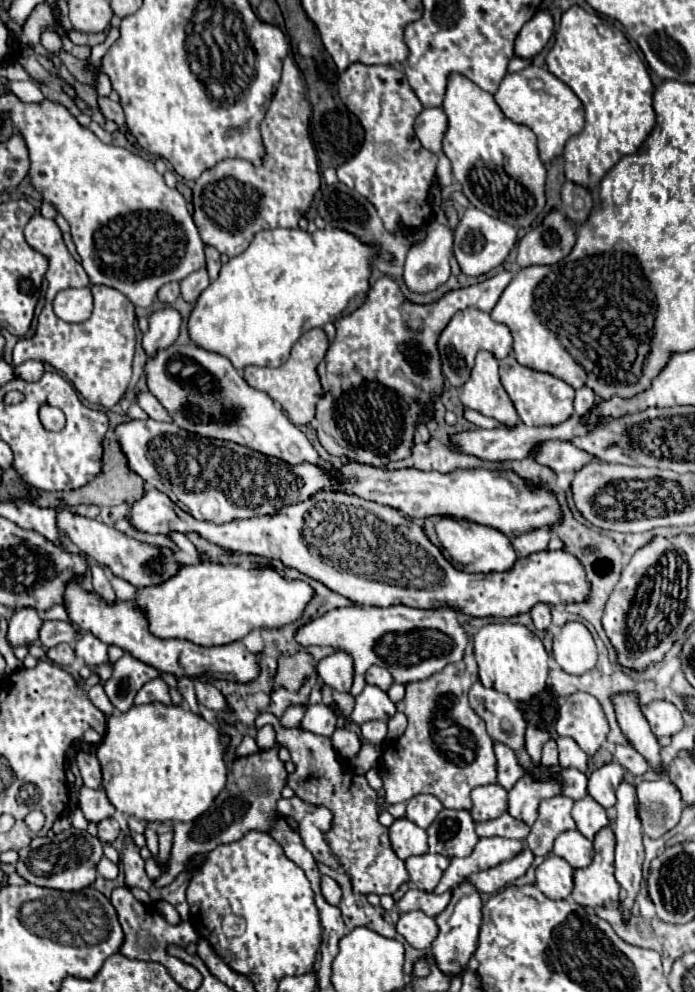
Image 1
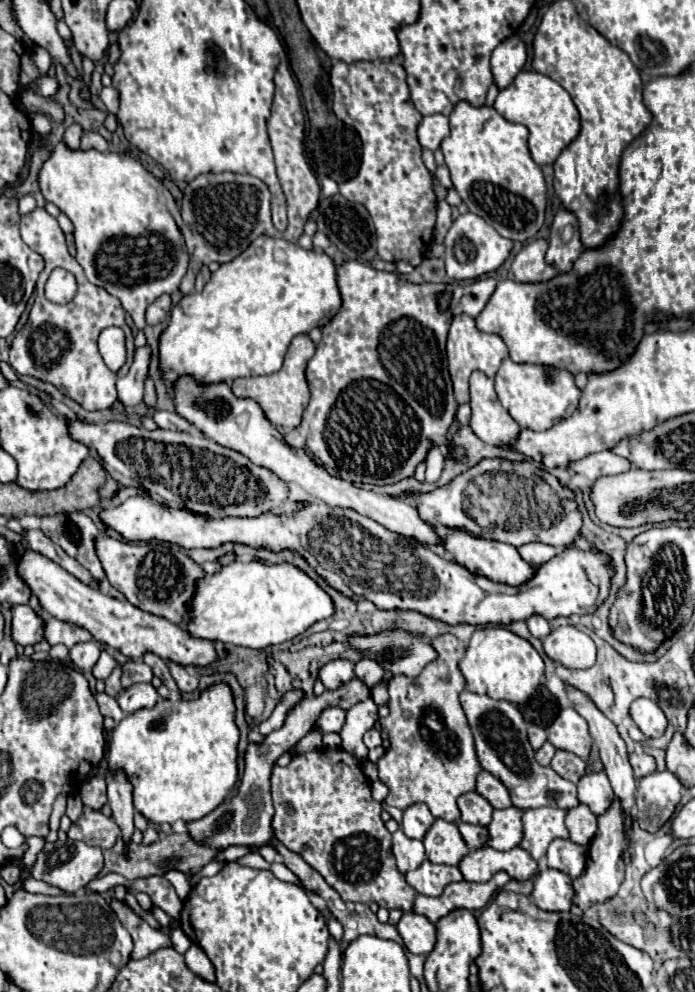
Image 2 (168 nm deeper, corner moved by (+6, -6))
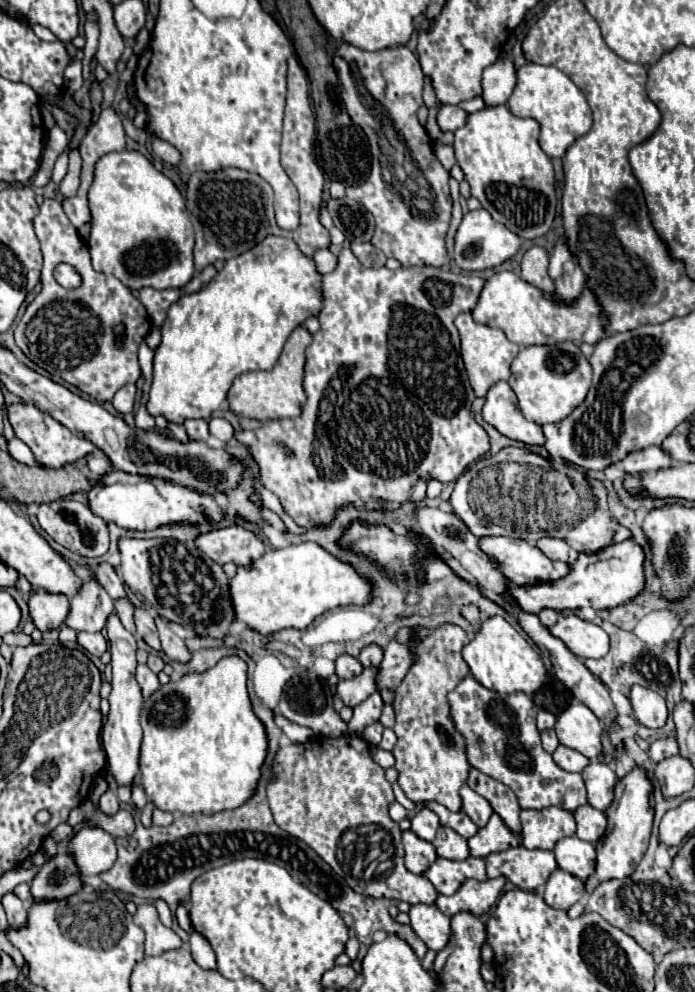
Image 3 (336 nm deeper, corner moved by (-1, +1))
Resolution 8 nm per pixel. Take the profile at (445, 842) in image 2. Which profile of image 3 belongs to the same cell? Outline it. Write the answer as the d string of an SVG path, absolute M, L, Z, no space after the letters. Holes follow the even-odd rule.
M441 827L433 839L433 847L437 849L439 857L463 861L469 857L469 845L467 839L455 833L451 827Z

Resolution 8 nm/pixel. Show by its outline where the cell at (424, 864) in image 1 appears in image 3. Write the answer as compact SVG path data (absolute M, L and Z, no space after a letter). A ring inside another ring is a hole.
M437 857L435 863L423 873L423 877L427 877L441 895L453 895L465 879L477 879L477 881L487 879L483 859L479 857L467 857L463 861Z

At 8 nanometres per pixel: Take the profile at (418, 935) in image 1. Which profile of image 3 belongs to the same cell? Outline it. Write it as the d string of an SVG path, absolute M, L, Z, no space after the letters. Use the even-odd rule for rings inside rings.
M413 905L409 911L411 927L417 937L433 951L443 949L449 937L449 917L443 915L435 905Z

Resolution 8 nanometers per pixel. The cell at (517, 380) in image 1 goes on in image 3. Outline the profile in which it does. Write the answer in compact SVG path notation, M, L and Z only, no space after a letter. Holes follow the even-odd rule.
M565 341L563 345L523 347L511 363L509 387L515 391L519 409L525 415L525 419L537 425L545 425L545 423L559 423L577 405L583 403L591 387L591 377L593 377L591 365L583 357L581 349L575 343Z

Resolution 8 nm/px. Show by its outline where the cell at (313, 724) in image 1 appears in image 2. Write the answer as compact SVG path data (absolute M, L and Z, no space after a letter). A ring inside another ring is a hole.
M326 708L322 712L322 716L318 718L320 732L322 734L340 732L340 728L344 726L344 720L346 720L346 710L342 710L342 708Z

